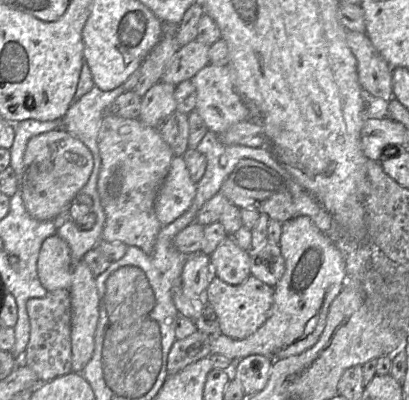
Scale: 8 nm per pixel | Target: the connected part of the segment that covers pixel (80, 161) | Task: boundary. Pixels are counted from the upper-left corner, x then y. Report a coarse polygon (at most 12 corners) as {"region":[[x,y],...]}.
{"region":[[64,129],[32,137],[22,199],[40,221],[65,214],[93,170]]}

